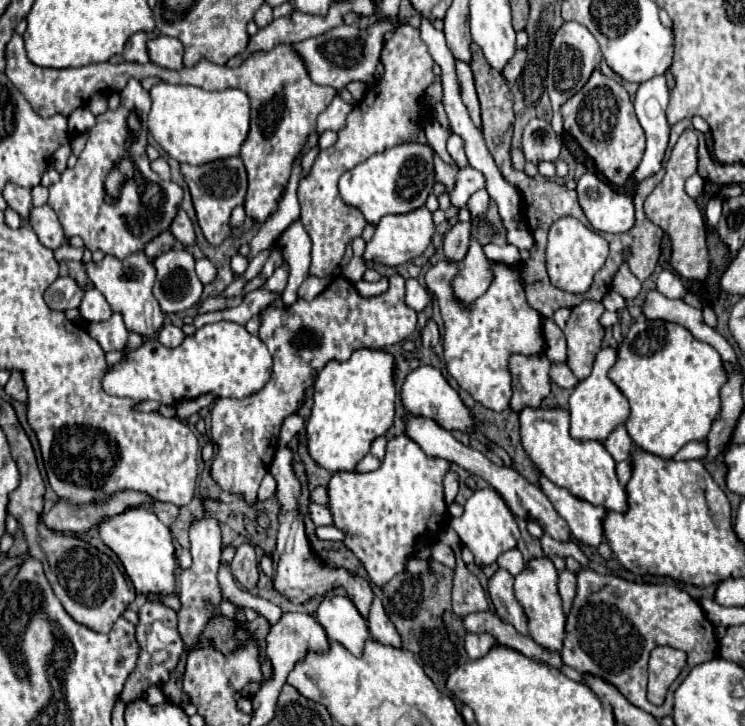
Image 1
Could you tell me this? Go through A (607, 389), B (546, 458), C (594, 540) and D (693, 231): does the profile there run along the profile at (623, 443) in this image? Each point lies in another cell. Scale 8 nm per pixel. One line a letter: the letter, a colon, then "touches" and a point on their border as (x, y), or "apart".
A: touches (612, 431)
B: touches (609, 453)
C: apart
D: apart

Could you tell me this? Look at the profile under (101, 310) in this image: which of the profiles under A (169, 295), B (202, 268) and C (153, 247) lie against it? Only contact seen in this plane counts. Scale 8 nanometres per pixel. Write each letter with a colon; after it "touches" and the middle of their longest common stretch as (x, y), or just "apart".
A: apart
B: apart
C: apart

